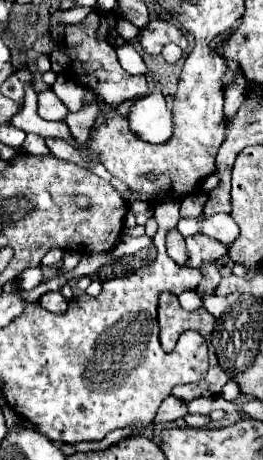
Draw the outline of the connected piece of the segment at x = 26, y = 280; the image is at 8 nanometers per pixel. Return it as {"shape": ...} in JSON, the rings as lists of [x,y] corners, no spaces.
{"shape":[[[39,265],[39,267],[35,267],[35,269],[25,269],[25,271],[21,273],[21,277],[19,277],[19,287],[21,287],[21,289],[33,289],[33,287],[37,287],[41,281],[43,281],[43,269],[41,269],[41,265]]]}

